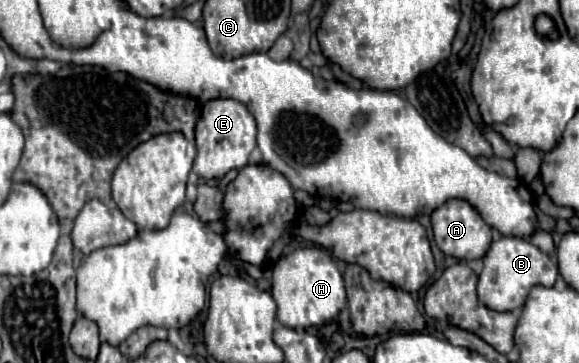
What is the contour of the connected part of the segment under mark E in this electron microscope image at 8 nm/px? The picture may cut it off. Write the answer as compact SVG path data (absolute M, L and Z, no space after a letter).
M214 99L202 109L202 117L196 123L196 149L194 171L202 179L220 179L230 169L240 169L248 163L248 155L256 147L256 121L236 99Z

